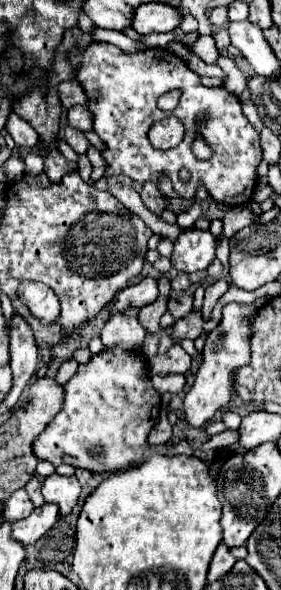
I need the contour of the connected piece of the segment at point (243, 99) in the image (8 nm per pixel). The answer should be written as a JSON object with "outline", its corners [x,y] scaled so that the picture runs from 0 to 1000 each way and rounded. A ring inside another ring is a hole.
{"outline":[[[879,149],[858,158],[851,169],[858,173],[865,192],[911,222],[925,225],[936,217],[936,207],[915,190],[904,173],[893,169],[893,161]]]}

